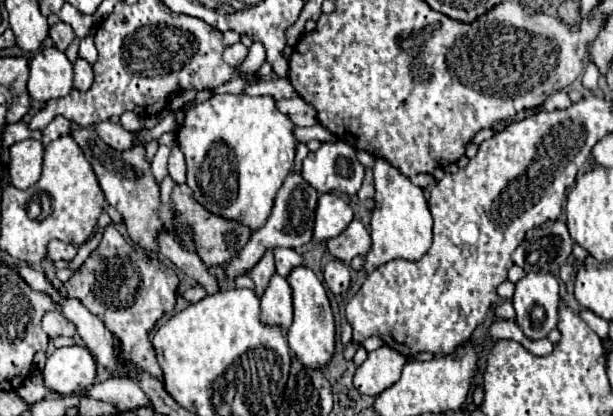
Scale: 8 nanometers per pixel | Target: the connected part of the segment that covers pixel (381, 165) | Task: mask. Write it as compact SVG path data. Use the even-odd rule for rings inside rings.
M376 158L374 182L376 182L376 196L374 196L376 208L372 212L372 222L370 222L372 248L366 254L366 264L364 264L364 270L368 274L376 270L380 264L386 264L396 258L410 260L410 262L420 260L422 250L418 248L408 258L408 236L432 236L432 216L426 198L422 194L422 188L414 186L402 172L398 172L382 158Z

